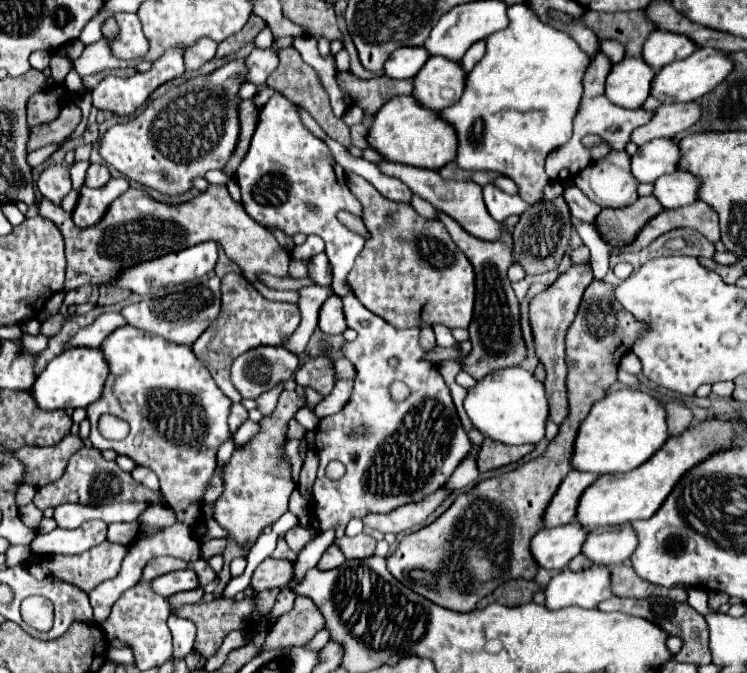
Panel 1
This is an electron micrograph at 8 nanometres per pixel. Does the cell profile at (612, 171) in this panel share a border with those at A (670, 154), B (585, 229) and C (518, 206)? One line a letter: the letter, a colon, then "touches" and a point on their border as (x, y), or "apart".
A: touches (632, 172)
B: apart
C: apart

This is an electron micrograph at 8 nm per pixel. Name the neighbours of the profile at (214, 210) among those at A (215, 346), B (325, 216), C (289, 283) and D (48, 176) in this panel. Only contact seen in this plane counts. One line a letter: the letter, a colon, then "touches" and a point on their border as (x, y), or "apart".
A: touches (263, 295)
B: touches (252, 217)
C: touches (272, 287)
D: touches (51, 201)

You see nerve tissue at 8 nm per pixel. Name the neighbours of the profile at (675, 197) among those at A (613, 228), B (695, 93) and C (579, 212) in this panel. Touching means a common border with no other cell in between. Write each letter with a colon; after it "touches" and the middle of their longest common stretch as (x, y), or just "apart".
A: touches (658, 201)
B: apart
C: apart

